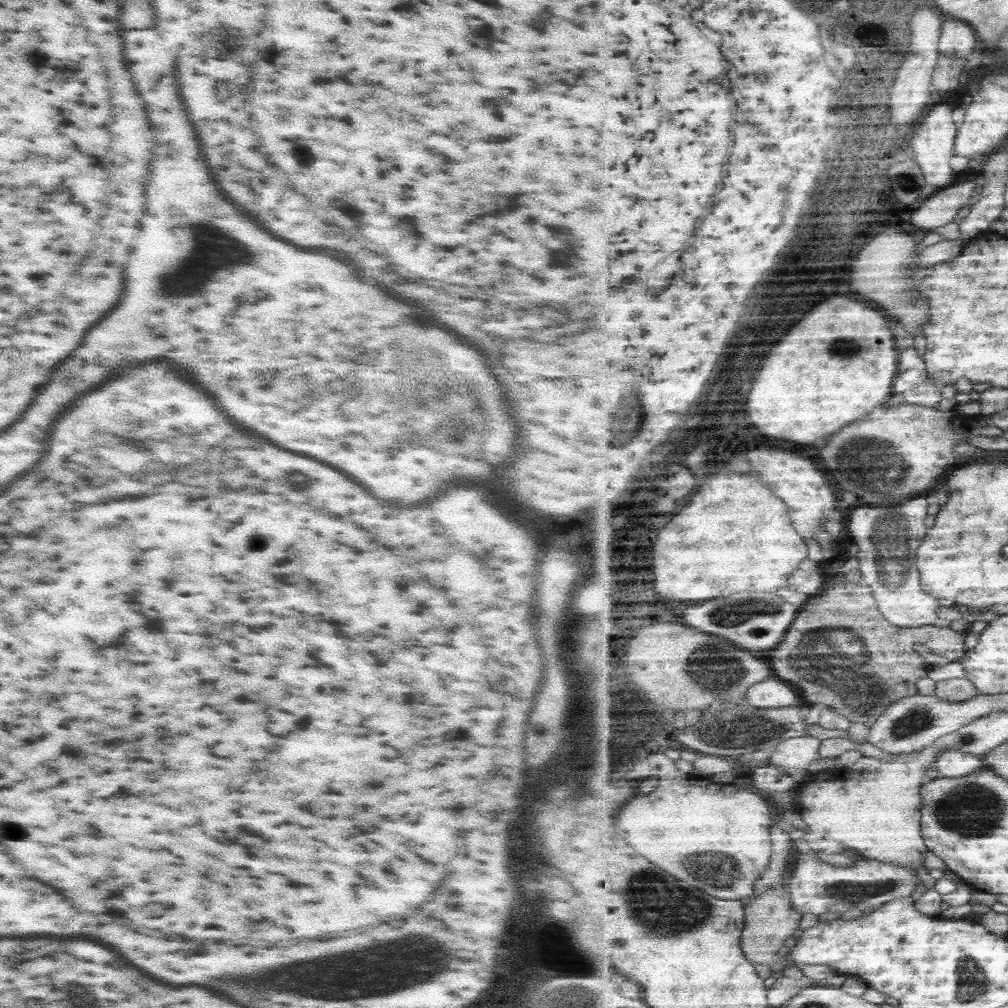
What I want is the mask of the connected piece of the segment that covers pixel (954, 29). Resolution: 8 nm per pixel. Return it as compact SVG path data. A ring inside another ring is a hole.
M945 20L940 51L944 56L967 59L978 44L978 33L972 25L962 20Z

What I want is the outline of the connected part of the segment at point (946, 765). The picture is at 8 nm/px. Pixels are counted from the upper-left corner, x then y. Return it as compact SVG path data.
M950 748L938 755L938 759L932 763L926 778L928 778L928 782L934 781L936 778L960 778L987 767L988 764L984 758L960 749Z

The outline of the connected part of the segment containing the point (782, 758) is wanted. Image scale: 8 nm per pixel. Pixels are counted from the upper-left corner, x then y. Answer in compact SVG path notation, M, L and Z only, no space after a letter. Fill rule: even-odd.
M810 735L789 738L773 750L771 763L782 770L788 767L806 769L808 764L818 759L822 741Z

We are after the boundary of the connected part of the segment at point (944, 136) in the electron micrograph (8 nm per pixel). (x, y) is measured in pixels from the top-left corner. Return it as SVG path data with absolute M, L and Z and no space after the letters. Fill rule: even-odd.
M940 102L938 106L934 104L930 109L930 114L919 123L916 132L912 134L910 140L910 151L916 158L916 162L922 166L926 178L930 184L936 184L940 188L948 186L954 180L954 168L950 165L950 160L956 155L954 144L956 144L956 132L959 132L956 122L954 122L954 104L952 102Z

